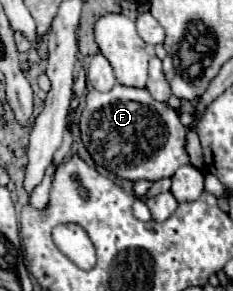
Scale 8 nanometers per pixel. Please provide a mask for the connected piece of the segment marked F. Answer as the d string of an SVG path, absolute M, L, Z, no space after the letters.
M115 84L109 92L99 92L99 90L89 90L87 94L87 104L81 114L81 140L85 148L89 150L91 158L95 160L97 166L105 168L107 172L113 172L117 178L137 182L137 180L161 180L161 178L171 178L179 166L189 164L187 156L187 128L181 124L179 114L169 108L163 102L157 102L147 90L139 88L129 88Z

